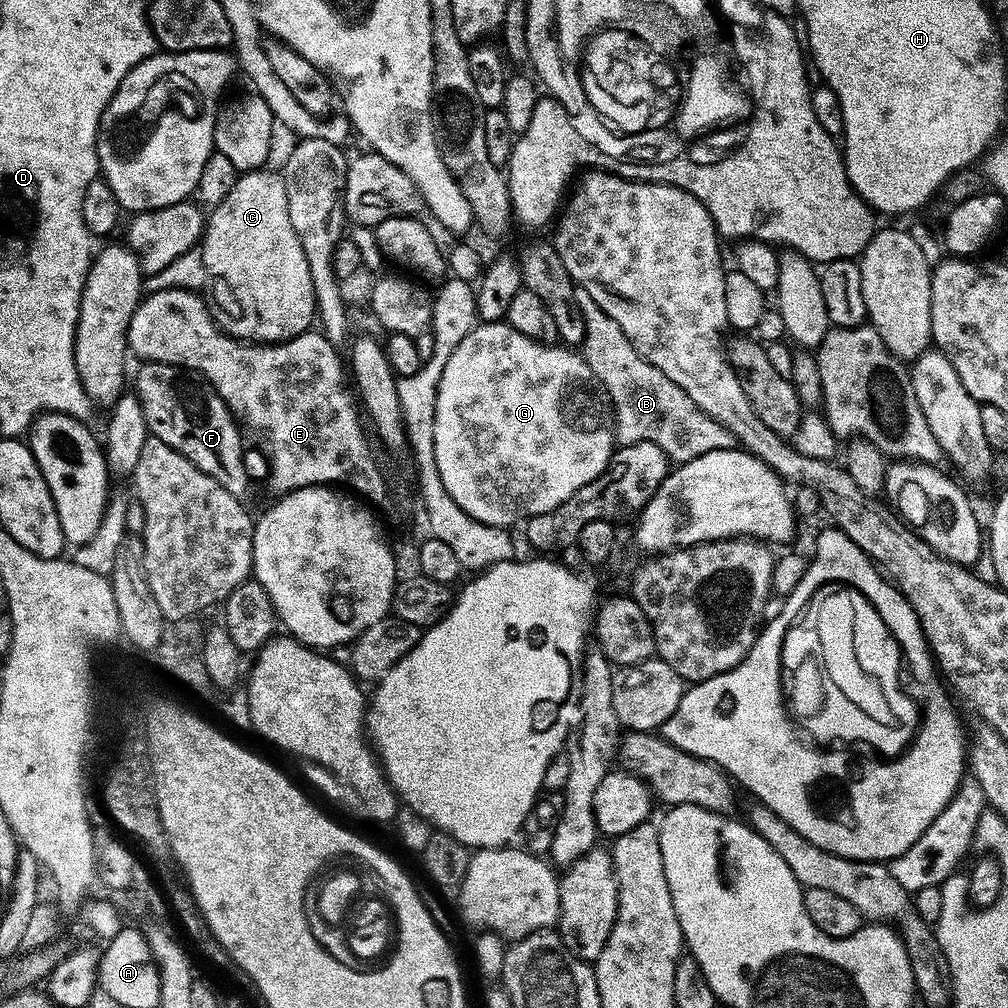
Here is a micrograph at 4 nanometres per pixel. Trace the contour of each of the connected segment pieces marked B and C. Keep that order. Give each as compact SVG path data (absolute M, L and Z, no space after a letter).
M577 287L576 301L584 319L582 355L614 409L614 436L621 445L651 440L672 462L693 460L710 450L733 447L733 435L699 409L662 370L642 359L626 334L622 334L618 322L607 316L584 288Z
M268 171L237 175L224 201L213 210L212 216L210 212L202 233L207 287L212 288L212 318L220 331L241 342L274 344L293 340L295 336L309 331L313 327L312 319L318 316L306 254L302 254L302 242L298 242L294 226L290 226L290 210L286 210L284 177L279 171Z

